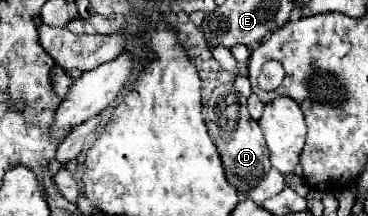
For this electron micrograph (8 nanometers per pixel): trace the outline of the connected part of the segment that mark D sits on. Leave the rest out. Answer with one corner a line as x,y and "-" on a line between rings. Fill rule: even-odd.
219,84
211,92
207,106
205,106
207,130
209,130
213,144
219,150
219,158
223,162
223,170
225,170
229,184
233,184
239,192
251,190
271,168
263,130
255,120
249,126
245,126
247,118
251,118
247,112
247,98
243,94
239,94
233,88
233,84

